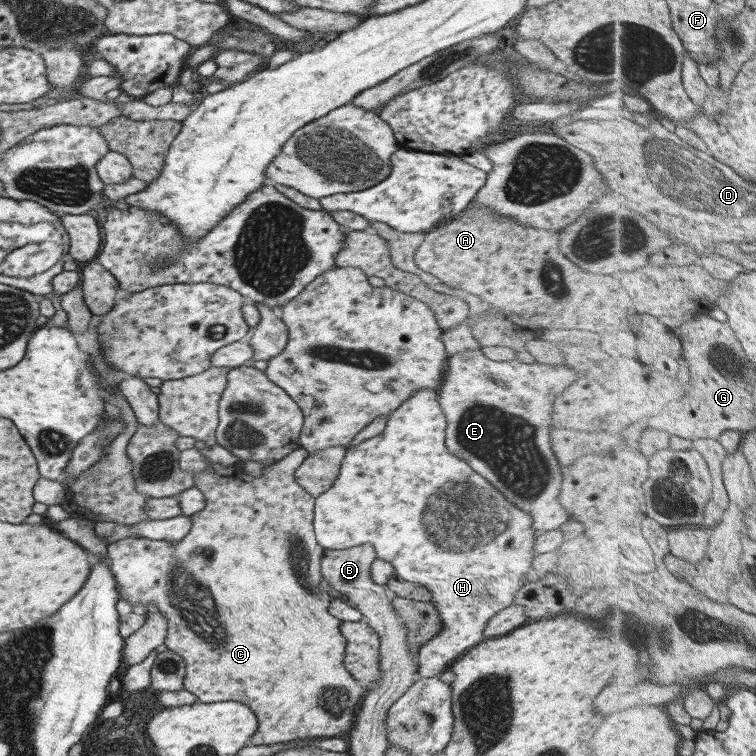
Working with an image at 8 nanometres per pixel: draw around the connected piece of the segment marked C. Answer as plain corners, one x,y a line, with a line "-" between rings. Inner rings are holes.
297,448
281,461
268,465
266,472
262,476
246,475
242,472
240,466
238,468
236,468
235,464
224,466
224,464
218,464
218,462
212,462
210,458
206,458
206,461
208,461
206,470
192,472
194,487
204,493
206,506
204,506
204,510
190,516
192,526
182,540
169,544
162,540
128,536
118,540
118,542
114,541
114,544
110,544
107,550
111,562
110,572
114,574
116,583
122,589
122,597
126,595
126,599
130,601
132,606
137,604
147,606
149,602
153,602
158,607
158,611
168,619
165,644
168,649
186,660
184,689
195,694
197,701
200,703
210,704
211,702
222,702
222,700
234,700
249,706
254,711
254,714
258,717
258,730
247,744
258,746
277,745
278,743
287,743
298,739
342,736
354,726
354,716
356,716
359,704
368,690
368,688
364,688
362,684
356,682
356,679
344,665
346,637
342,635
340,630
342,621
328,612
329,604
334,598
330,596
328,591
320,587
320,582
322,582
323,578
321,575
321,561
324,550
318,544
314,532
315,497
308,494
294,478
294,471
302,465
304,459
309,455
306,449

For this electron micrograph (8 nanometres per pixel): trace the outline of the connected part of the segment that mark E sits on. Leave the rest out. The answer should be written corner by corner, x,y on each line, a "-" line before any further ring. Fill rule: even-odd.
481,350
456,354
448,360
444,380
439,386
438,402
447,423
446,448
494,485
506,499
532,517
532,527
539,533
558,529
570,520
559,500
563,467
560,466
550,440
554,400
576,380
576,372
568,366
524,364
518,359
493,362

